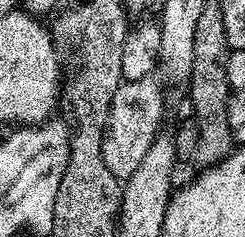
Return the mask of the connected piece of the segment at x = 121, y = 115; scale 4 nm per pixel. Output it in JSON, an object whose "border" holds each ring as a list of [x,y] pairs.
{"border":[[[152,77],[141,81],[125,81],[113,93],[113,105],[109,109],[107,132],[103,135],[103,156],[105,165],[109,165],[109,173],[121,181],[126,181],[137,170],[137,165],[144,160],[145,153],[153,145],[153,141],[161,134],[159,126],[163,123],[163,91],[159,88],[160,80]]]}

